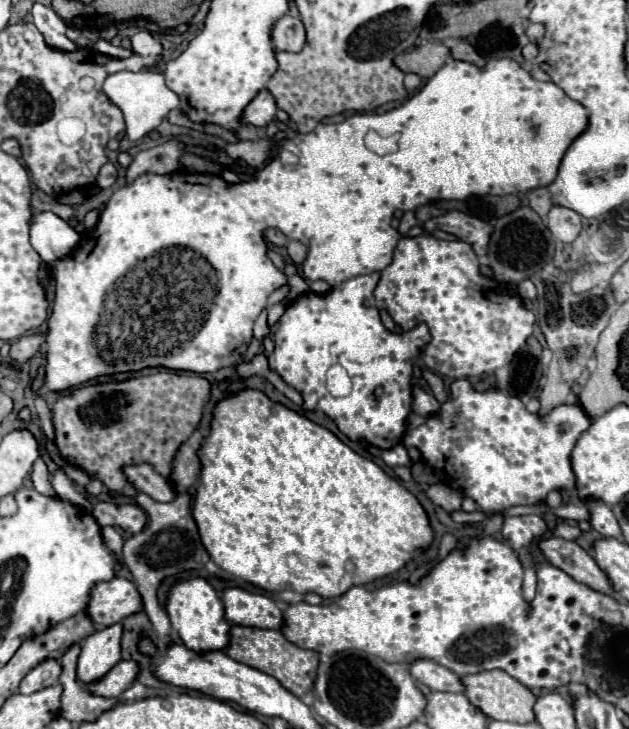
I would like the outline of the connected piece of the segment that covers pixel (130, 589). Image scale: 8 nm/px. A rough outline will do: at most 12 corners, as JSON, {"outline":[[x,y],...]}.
{"outline":[[114,576],[90,590],[84,612],[102,630],[140,610],[134,582]]}

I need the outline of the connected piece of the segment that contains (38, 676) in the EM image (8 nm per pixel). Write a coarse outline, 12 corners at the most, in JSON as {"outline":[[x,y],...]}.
{"outline":[[42,660],[20,682],[22,694],[32,694],[58,682],[62,664]]}

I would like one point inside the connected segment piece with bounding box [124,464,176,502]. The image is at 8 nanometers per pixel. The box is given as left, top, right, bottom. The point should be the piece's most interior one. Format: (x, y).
(144, 477)

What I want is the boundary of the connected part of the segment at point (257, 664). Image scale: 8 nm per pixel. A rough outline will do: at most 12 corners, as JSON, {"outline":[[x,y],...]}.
{"outline":[[230,626],[226,656],[274,676],[294,696],[318,654],[280,630]]}

